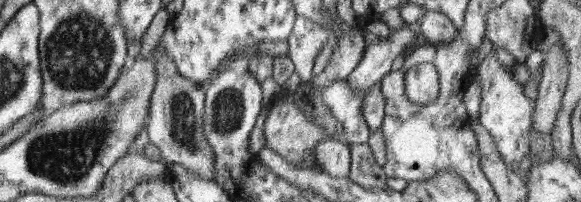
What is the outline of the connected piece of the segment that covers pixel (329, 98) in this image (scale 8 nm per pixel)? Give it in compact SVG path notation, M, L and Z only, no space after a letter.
M346 79L327 84L321 90L323 103L344 127L344 139L351 144L366 144L372 131L362 114L364 95L354 90Z

